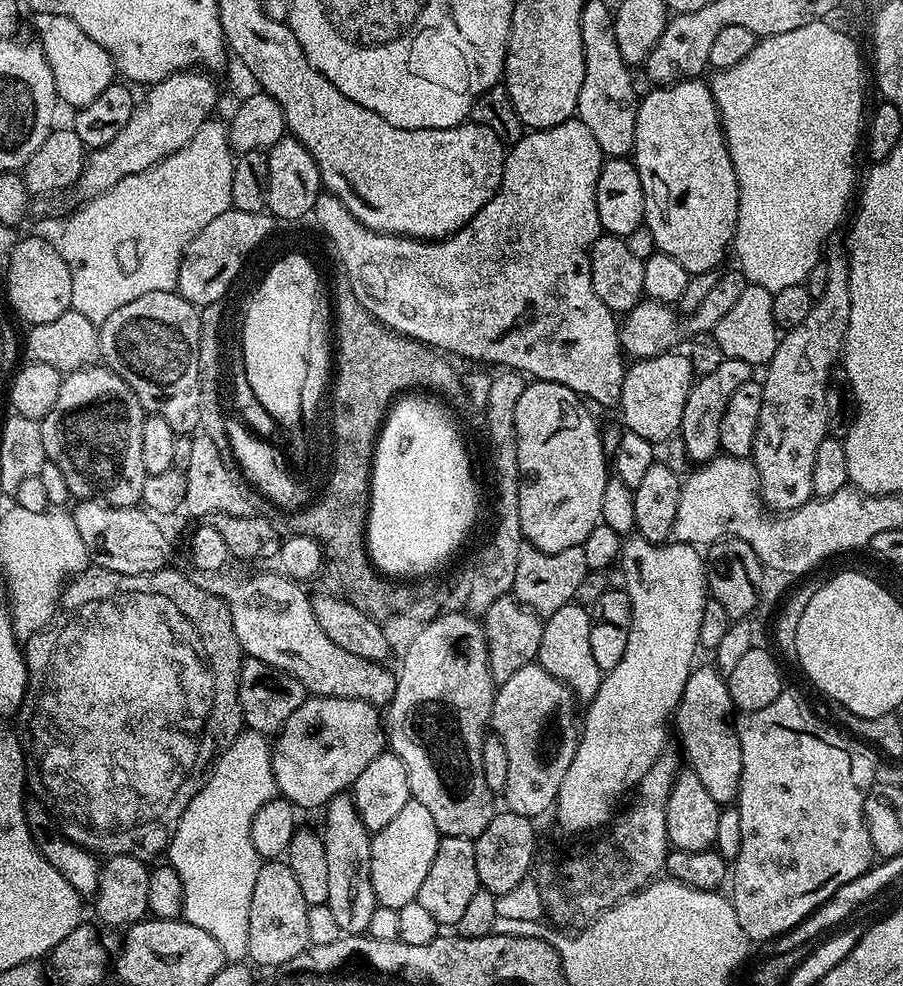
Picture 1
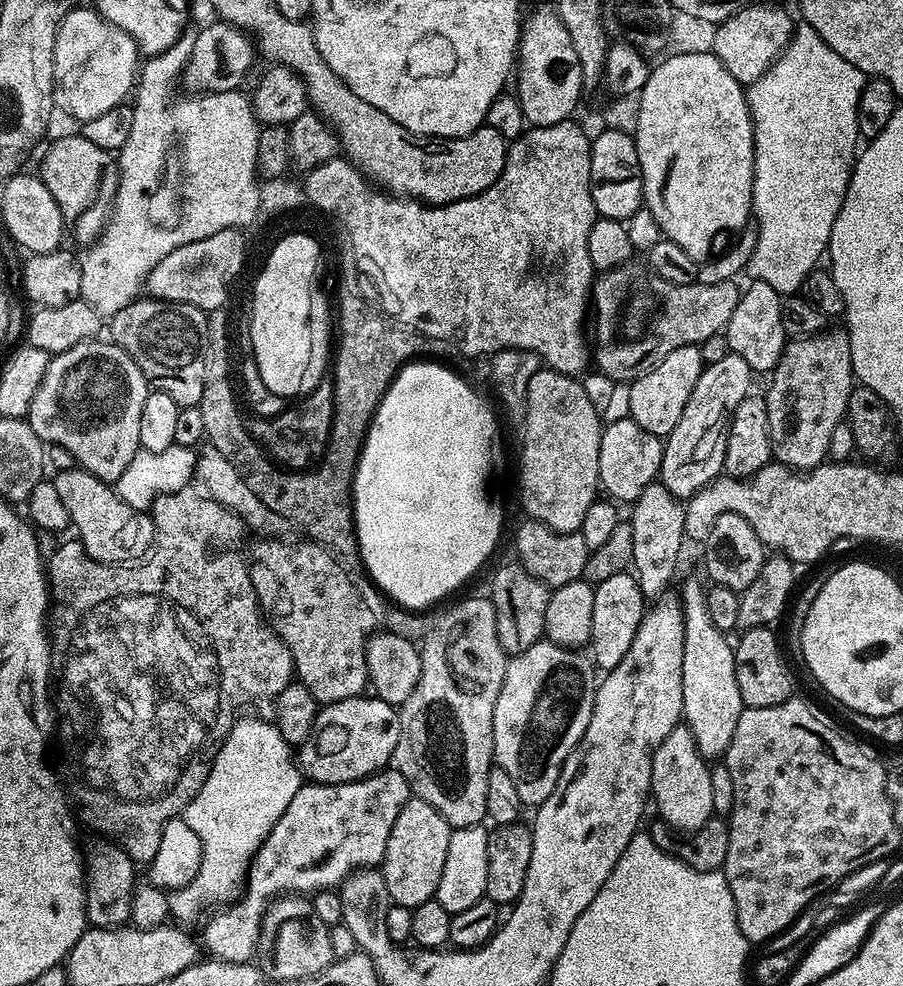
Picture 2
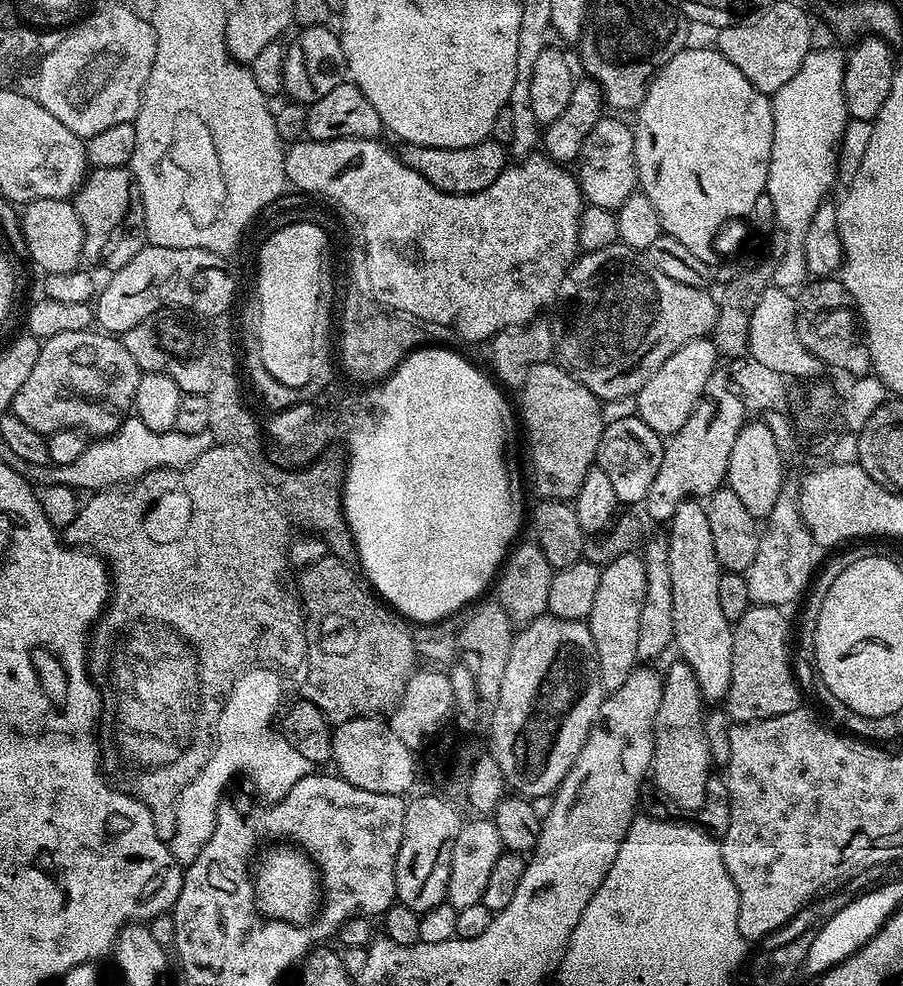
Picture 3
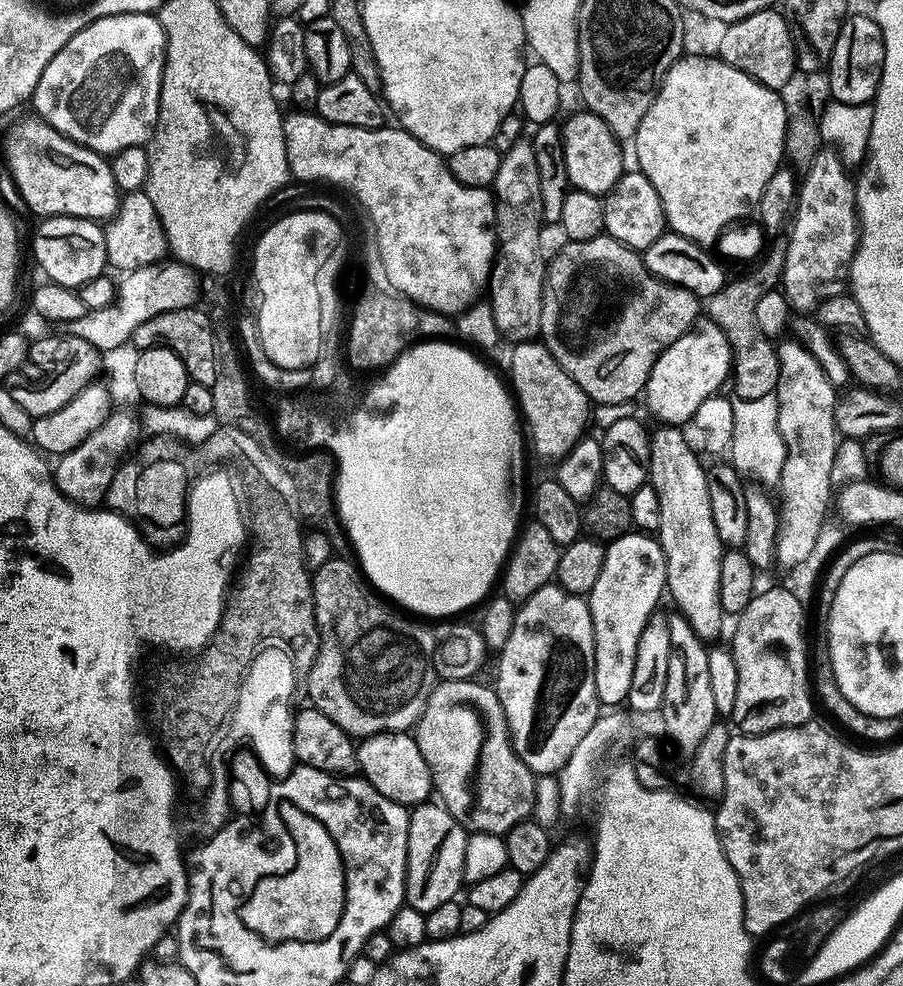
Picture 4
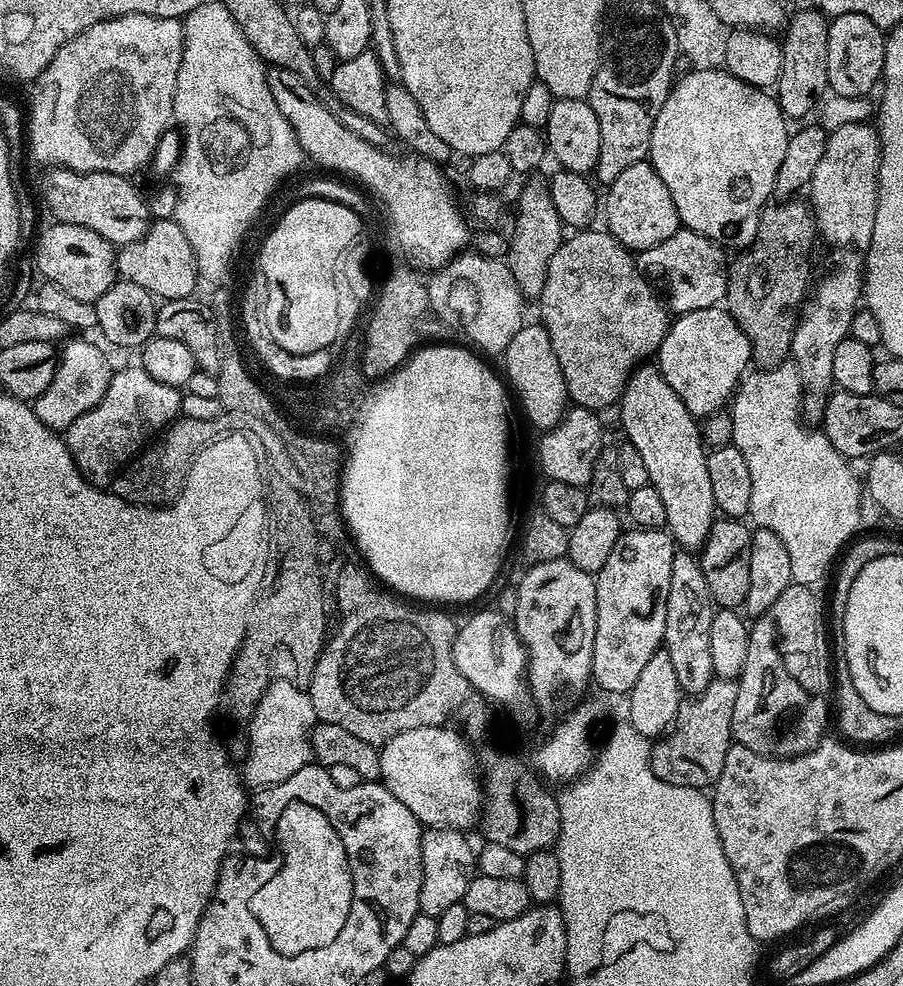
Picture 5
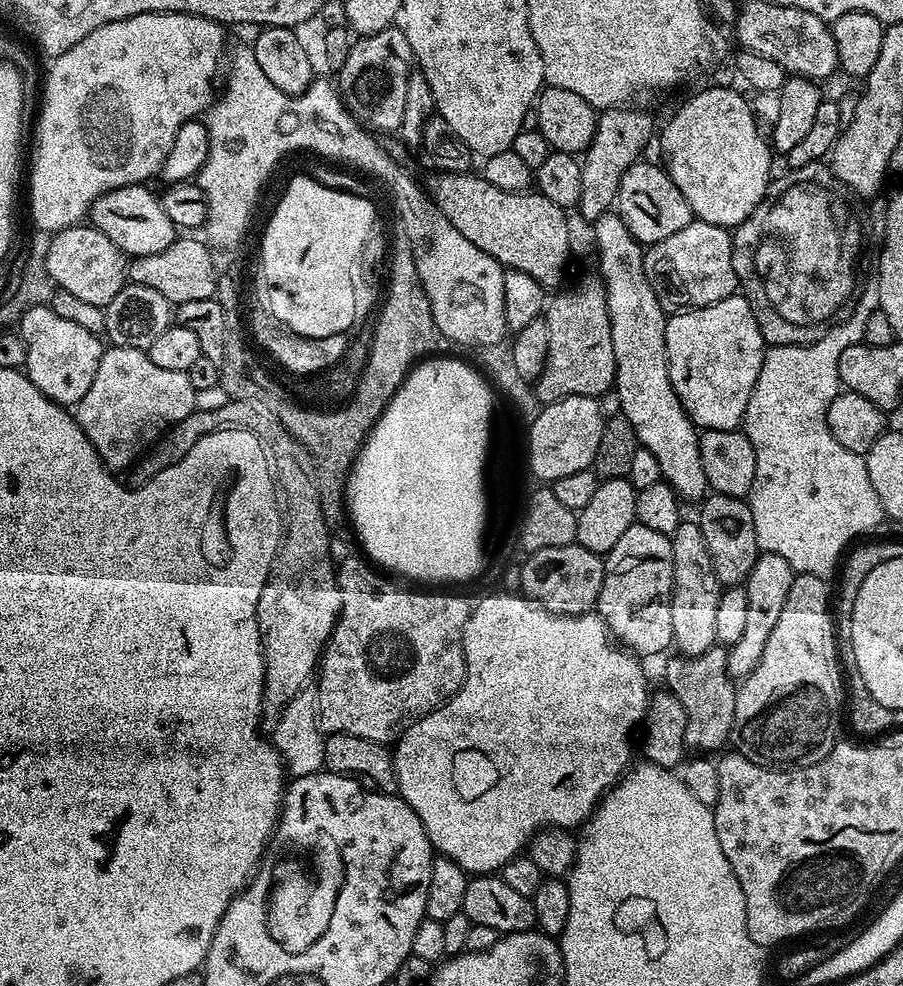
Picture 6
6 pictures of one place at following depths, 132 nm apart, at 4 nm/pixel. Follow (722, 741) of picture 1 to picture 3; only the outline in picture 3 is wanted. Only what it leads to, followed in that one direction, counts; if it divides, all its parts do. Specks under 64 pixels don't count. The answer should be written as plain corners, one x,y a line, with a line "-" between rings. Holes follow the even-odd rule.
685,498
674,510
668,532
668,561
670,562
670,582
674,586
674,648
679,659
688,663
690,670
694,670
694,678
698,678
700,693
705,701
723,701
730,686
730,670
734,658
732,645
733,625
722,614
718,603
718,578
722,571
720,562
714,554
714,538
710,534
710,518
707,507
699,499

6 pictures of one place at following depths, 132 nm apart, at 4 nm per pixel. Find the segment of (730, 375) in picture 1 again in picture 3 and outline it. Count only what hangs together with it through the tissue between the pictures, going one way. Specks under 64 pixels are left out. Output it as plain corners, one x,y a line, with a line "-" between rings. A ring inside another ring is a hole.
724,370
713,372
702,398
694,406
690,418
686,418
686,426
667,437
662,466
658,466
658,475
654,477
642,505
643,515
652,520
671,521
681,500
707,498
725,487
730,450
734,450
734,438
738,438
745,422
744,397
734,387
729,373

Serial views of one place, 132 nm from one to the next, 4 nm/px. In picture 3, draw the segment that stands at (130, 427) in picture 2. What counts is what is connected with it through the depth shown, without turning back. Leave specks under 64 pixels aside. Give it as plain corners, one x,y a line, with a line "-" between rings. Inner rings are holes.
70,330
70,334
54,334
41,343
38,362
34,362
30,378
26,378
18,394
14,394
10,412
16,420
26,422
30,430
38,430
42,434
51,434
57,428
70,428
92,438
109,437
119,430
126,413
133,407
132,399
141,375
142,370
134,358
130,358
130,350
126,350
123,339
115,335
100,330

